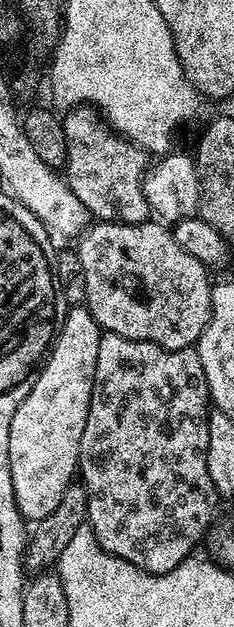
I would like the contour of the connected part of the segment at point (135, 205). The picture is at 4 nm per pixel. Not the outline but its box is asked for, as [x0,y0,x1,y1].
[62,106,149,224]

